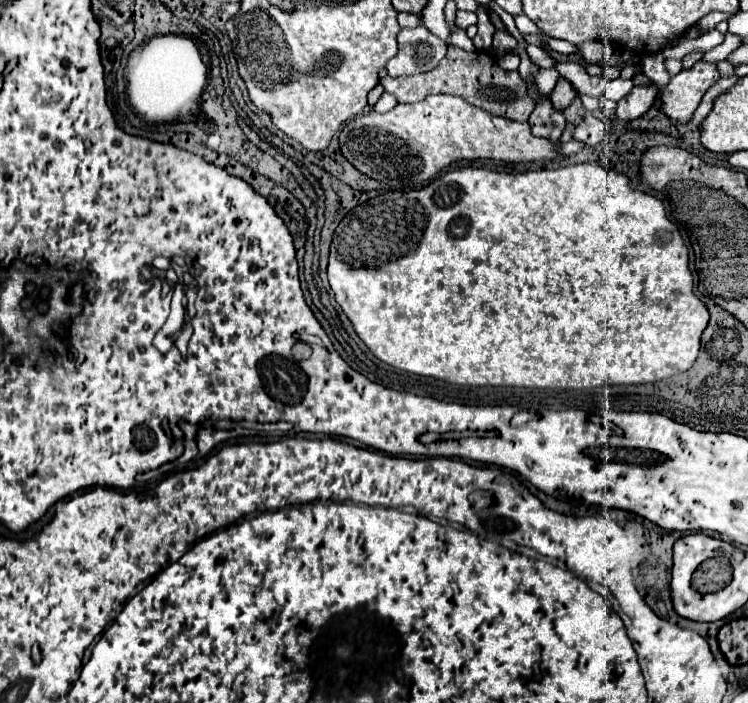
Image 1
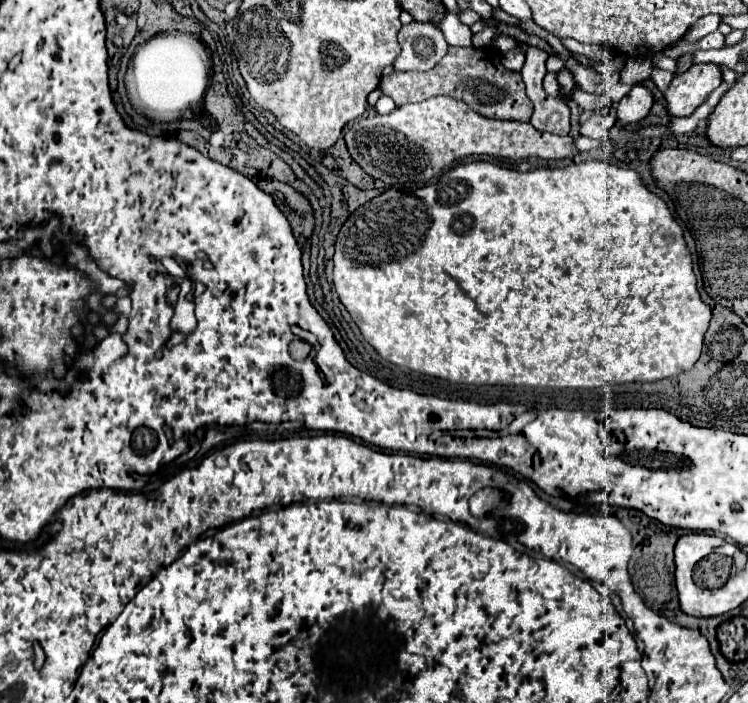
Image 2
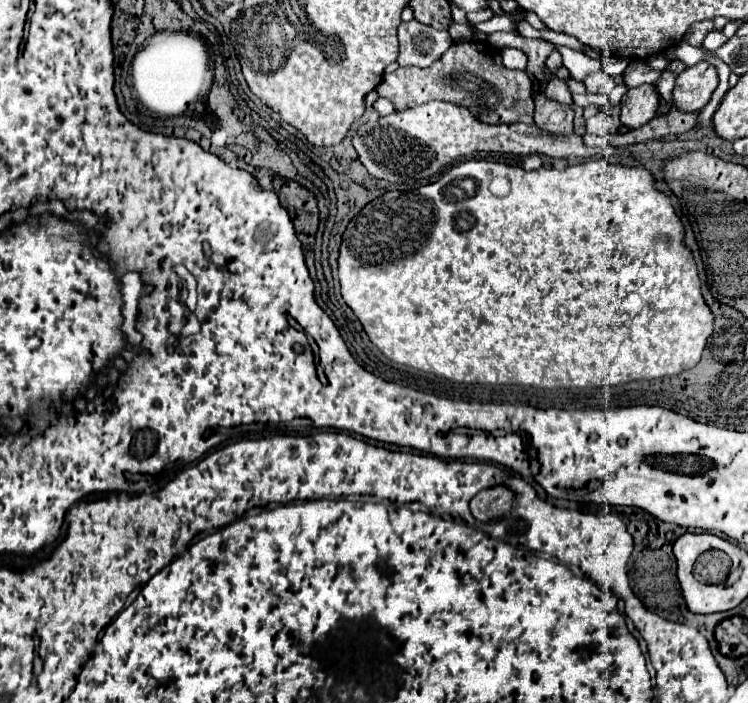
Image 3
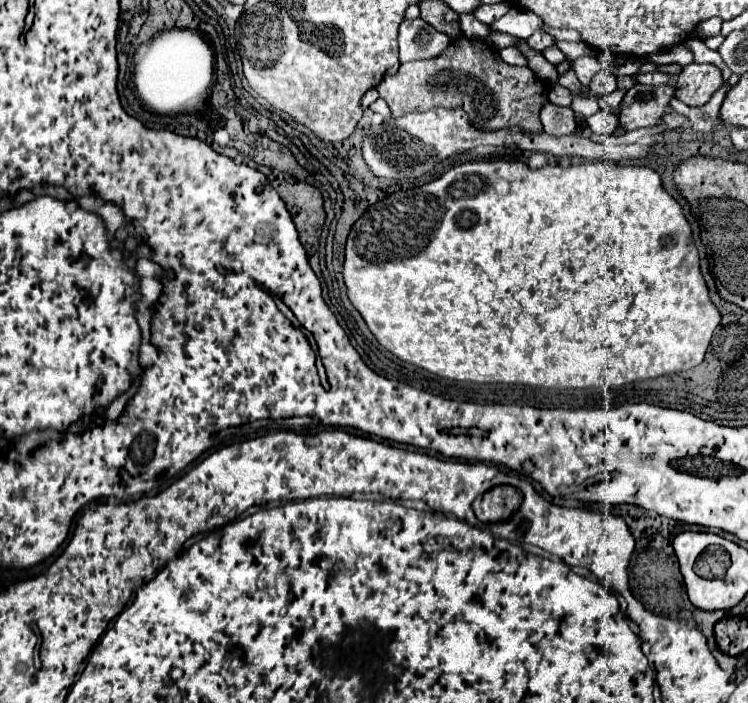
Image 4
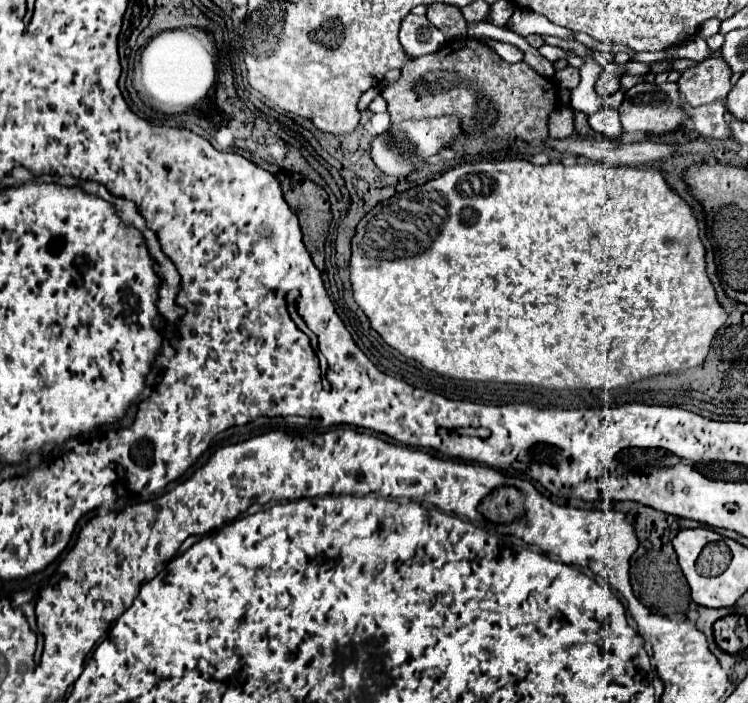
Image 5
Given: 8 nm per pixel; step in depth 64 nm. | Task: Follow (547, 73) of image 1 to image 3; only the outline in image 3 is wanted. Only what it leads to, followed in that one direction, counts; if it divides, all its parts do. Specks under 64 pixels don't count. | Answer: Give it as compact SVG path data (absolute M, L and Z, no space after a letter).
M550 76L548 80L548 86L546 86L546 92L552 100L564 104L564 106L572 106L572 96L570 96L570 90L566 86L566 82L558 80L556 76Z

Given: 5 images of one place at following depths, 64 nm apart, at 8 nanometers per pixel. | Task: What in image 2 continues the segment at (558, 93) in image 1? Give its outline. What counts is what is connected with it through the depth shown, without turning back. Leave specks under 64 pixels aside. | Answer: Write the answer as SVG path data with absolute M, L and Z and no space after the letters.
M562 68L562 70L558 72L558 82L560 82L562 96L564 96L566 100L570 100L570 96L572 96L572 90L576 88L576 84L574 84L574 80L572 80L572 74L570 74L566 68Z

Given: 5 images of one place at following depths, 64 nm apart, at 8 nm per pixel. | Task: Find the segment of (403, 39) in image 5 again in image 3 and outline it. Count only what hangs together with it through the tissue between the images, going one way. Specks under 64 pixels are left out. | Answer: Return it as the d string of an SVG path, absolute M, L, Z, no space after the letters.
M418 20L402 22L398 28L400 40L400 66L418 66L428 68L434 64L452 44L448 32L436 30Z

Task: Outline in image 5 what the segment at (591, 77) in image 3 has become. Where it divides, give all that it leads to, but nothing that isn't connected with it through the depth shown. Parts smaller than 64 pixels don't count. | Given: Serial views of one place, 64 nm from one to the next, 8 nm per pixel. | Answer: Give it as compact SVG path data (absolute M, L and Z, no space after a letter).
M602 72L600 78L596 80L596 92L598 96L604 100L606 96L614 94L620 90L620 78L616 74L610 74L610 72Z

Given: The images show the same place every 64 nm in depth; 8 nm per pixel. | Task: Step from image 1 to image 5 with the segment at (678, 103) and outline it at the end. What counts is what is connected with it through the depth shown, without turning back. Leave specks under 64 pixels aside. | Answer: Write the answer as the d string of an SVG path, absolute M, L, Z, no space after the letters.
M708 58L692 68L686 68L678 80L678 92L690 106L710 104L718 98L726 100L732 84L732 70L720 58Z

